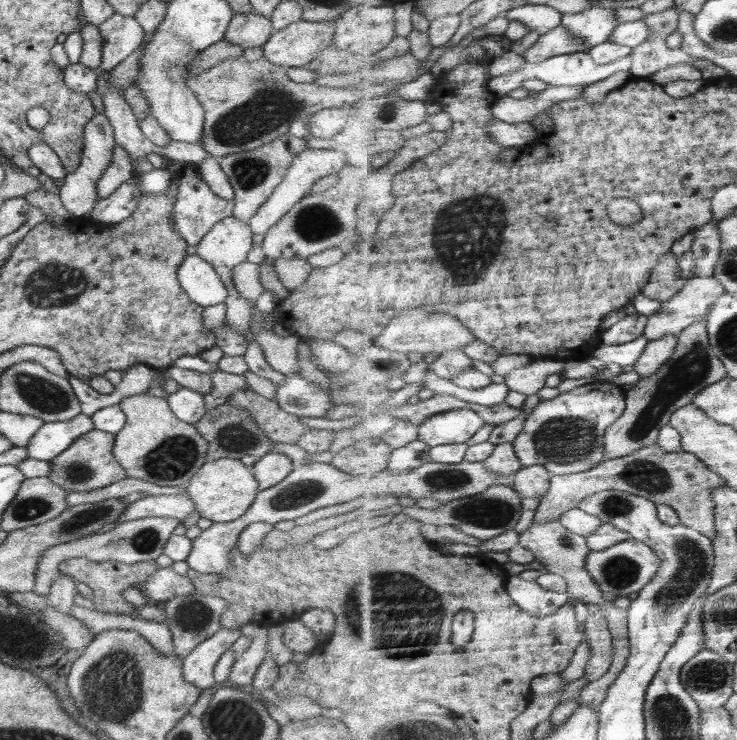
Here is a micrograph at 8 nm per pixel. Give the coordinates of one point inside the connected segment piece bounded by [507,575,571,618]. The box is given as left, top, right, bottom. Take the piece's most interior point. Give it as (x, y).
(529, 594)

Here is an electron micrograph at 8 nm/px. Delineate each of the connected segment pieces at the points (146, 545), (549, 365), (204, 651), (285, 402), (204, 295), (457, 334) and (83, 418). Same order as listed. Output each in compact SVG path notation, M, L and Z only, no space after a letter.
M144 517L134 520L126 520L114 525L112 529L96 535L88 535L64 544L50 546L36 566L36 580L34 592L38 596L46 596L51 591L52 581L60 575L59 564L70 558L88 558L94 562L104 562L104 560L118 560L126 564L142 563L146 560L156 560L163 552L166 541L172 536L174 528L181 521L166 517Z
M533 359L528 365L514 369L506 375L506 384L527 395L538 394L548 384L552 374L564 372L564 361L554 359Z
M240 627L236 630L220 628L210 638L196 645L192 652L182 658L183 678L202 690L218 685L214 677L217 661L231 649L232 643L241 634Z
M298 373L285 375L286 381L276 390L276 402L282 410L310 418L326 416L334 408L328 389L316 387Z
M197 254L187 255L178 268L178 281L190 300L200 307L223 304L228 289L218 271Z
M406 310L387 325L383 334L377 337L376 344L406 354L412 351L422 354L428 354L428 352L444 354L449 350L464 349L467 344L476 339L478 338L472 334L472 330L466 328L461 320L452 314L446 312L439 314L430 310Z
M82 412L66 422L43 422L26 446L28 456L50 461L67 450L79 436L94 429L91 417Z

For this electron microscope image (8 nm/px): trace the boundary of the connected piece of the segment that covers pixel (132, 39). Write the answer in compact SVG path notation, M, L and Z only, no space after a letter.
M118 13L112 14L108 20L98 25L103 38L102 60L95 71L110 71L144 41L146 34L142 25L133 16L124 16Z

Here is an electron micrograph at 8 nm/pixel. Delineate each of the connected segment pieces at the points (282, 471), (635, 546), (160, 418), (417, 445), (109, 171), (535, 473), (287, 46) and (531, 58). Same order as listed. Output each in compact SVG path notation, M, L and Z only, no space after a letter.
M270 452L258 459L250 469L261 491L282 482L295 467L290 457Z
M638 539L624 540L608 550L592 550L588 556L588 571L594 575L608 597L627 597L634 592L640 593L659 574L663 566L662 557L652 545Z
M144 392L124 397L119 407L126 415L126 424L115 434L113 454L126 476L171 490L185 486L207 462L208 441L193 424L174 416L167 399Z
M420 438L406 446L394 449L387 470L396 474L410 472L433 462L431 452L433 447Z
M114 145L112 151L112 161L110 166L103 171L97 179L96 193L98 198L104 198L114 193L126 180L130 179L132 167L131 158L128 151Z
M525 466L514 475L515 489L520 497L543 499L550 492L553 477L545 466Z
M300 19L275 31L261 47L263 58L288 69L305 67L319 52L332 45L334 22Z
M562 24L548 34L540 36L537 43L530 47L524 55L527 62L540 63L561 54L590 50L590 45L586 41L572 37L572 31Z

